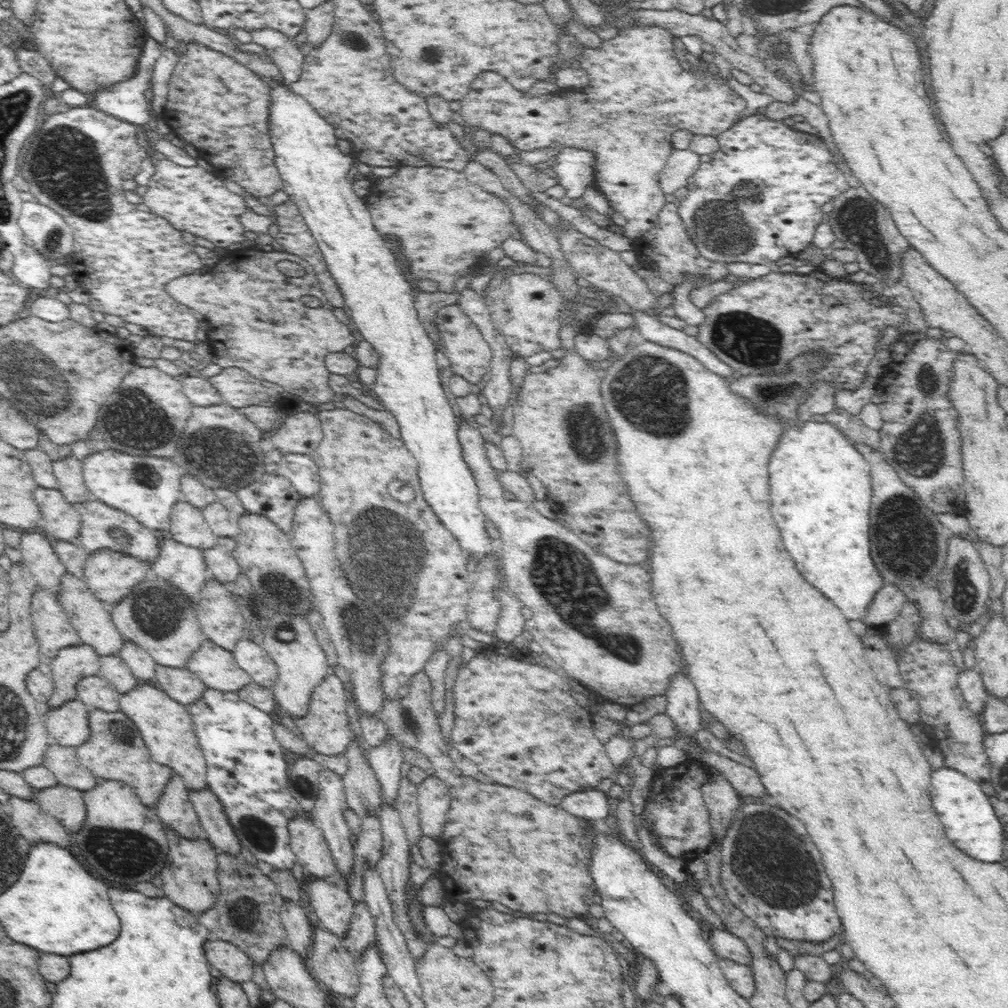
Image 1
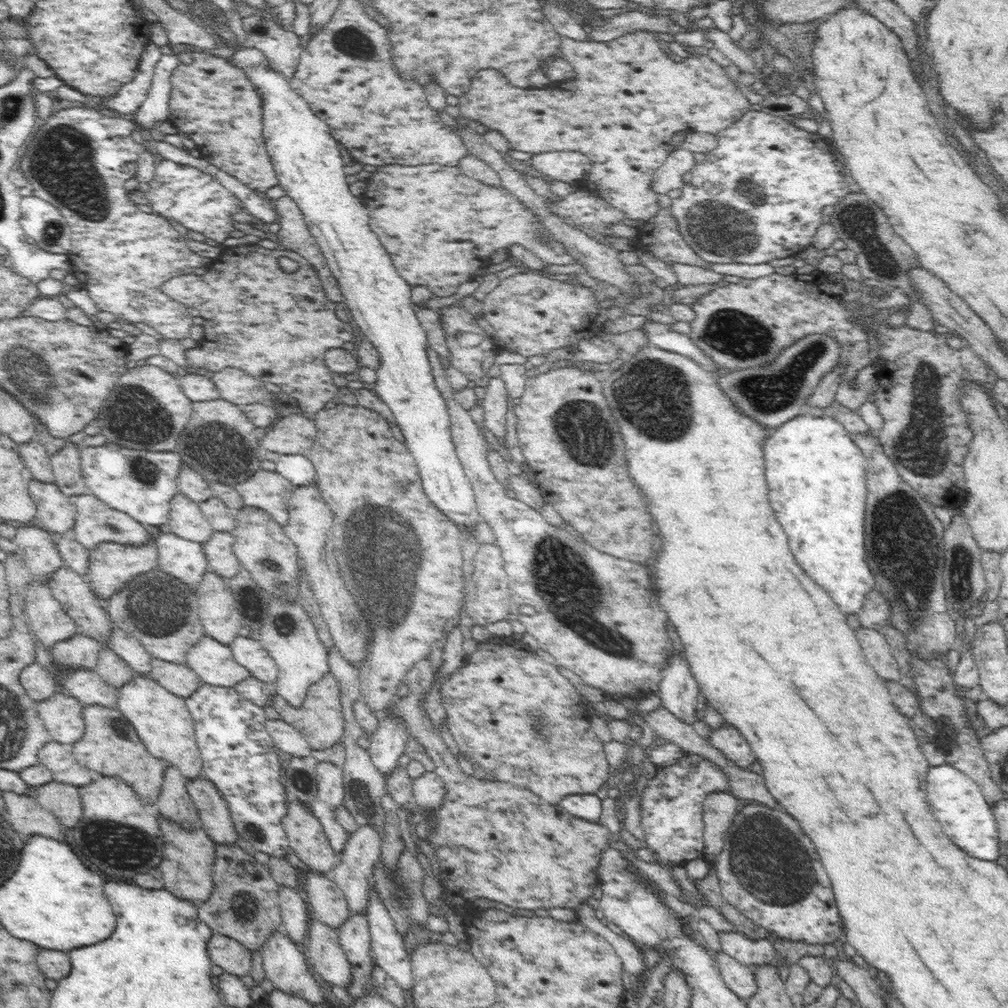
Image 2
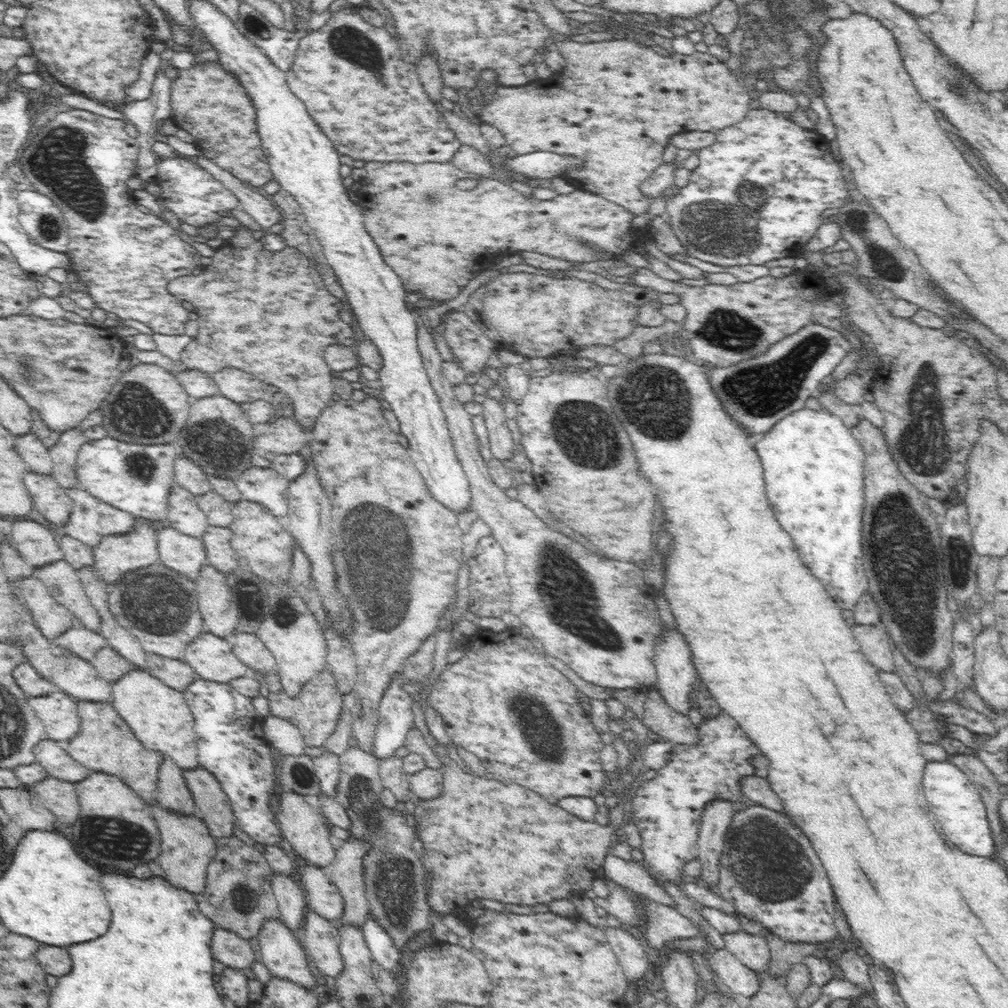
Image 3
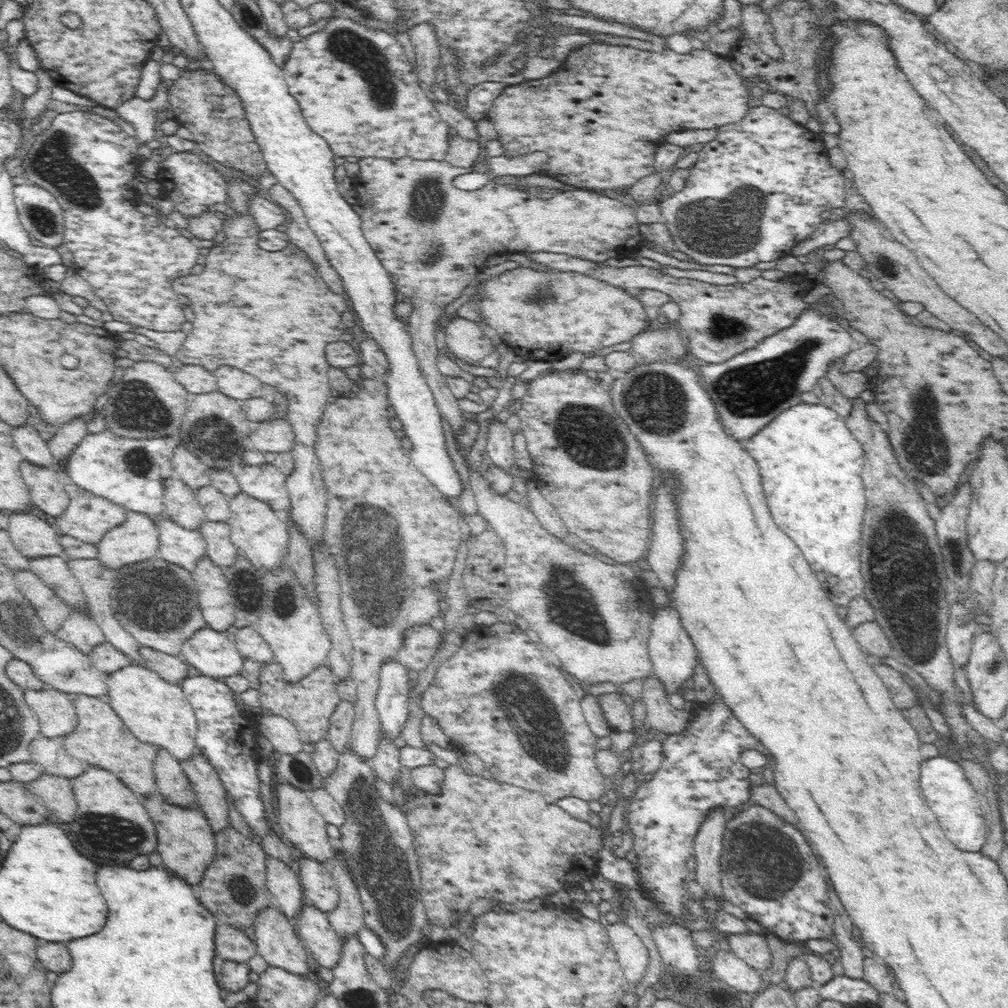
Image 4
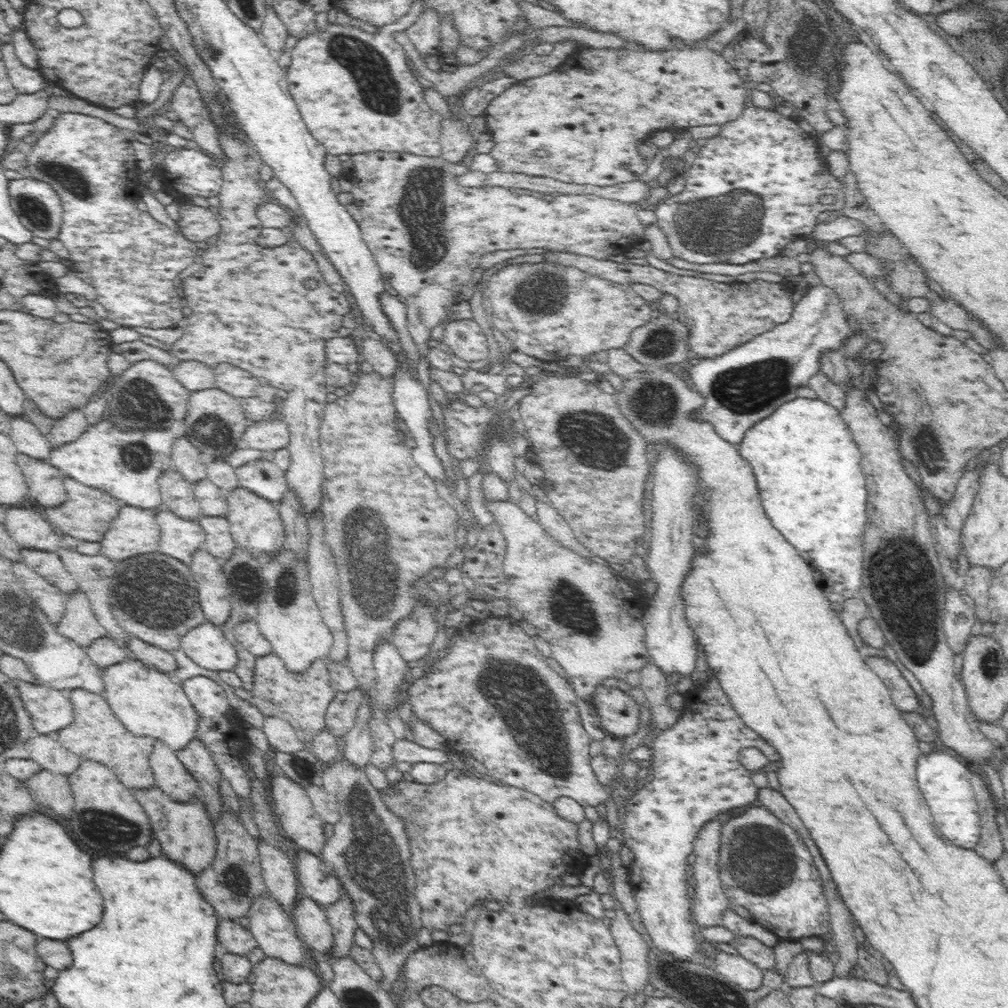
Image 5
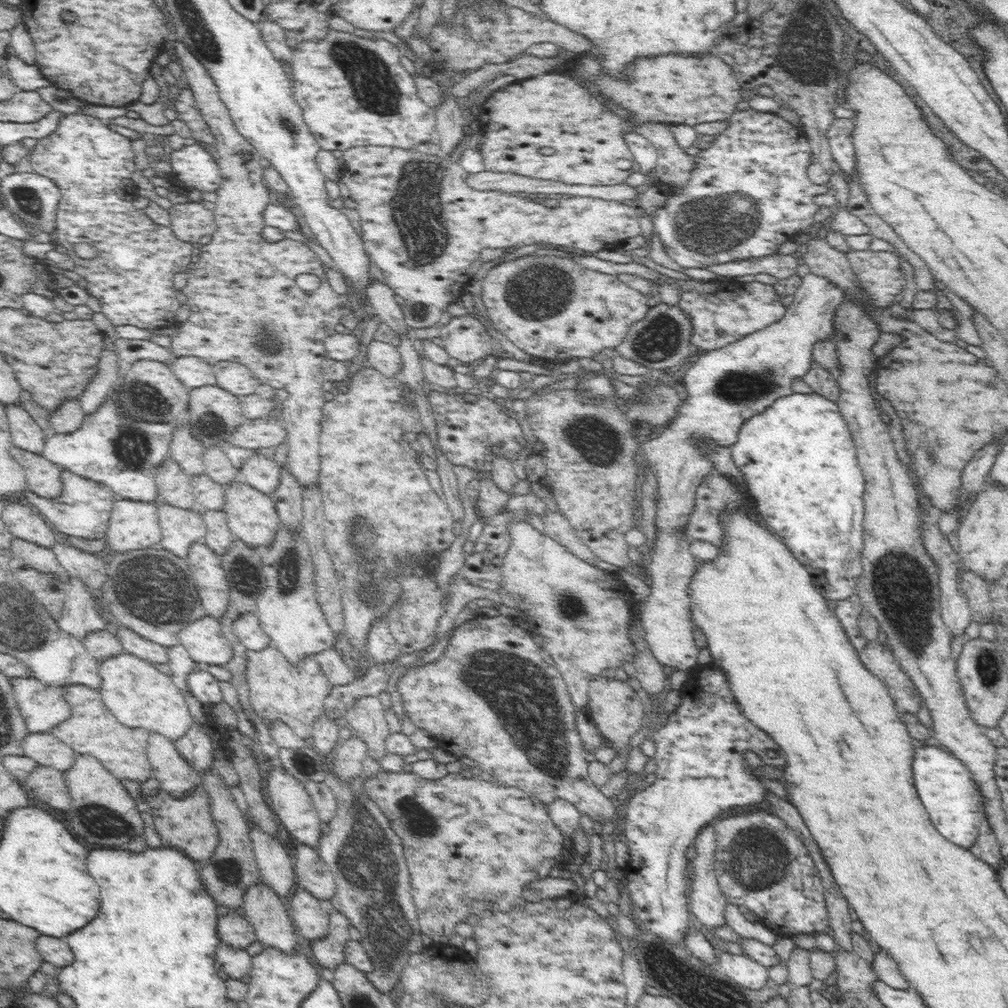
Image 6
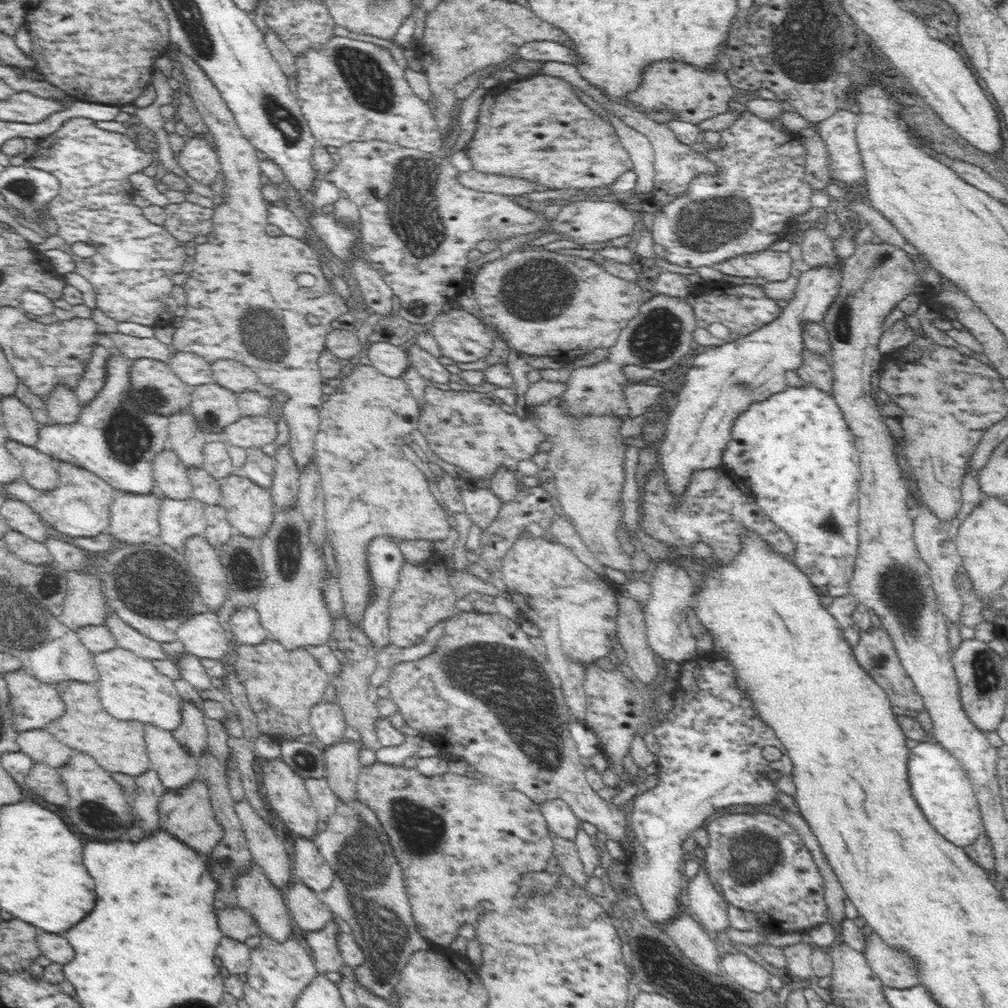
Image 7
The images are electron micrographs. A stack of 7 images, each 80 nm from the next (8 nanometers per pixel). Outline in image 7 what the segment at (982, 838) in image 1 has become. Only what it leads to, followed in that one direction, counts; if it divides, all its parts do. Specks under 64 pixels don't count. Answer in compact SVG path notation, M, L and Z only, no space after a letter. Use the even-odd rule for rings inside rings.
M921 742L910 750L908 782L912 796L916 798L928 822L952 844L964 848L984 831L977 796L966 769L940 743Z

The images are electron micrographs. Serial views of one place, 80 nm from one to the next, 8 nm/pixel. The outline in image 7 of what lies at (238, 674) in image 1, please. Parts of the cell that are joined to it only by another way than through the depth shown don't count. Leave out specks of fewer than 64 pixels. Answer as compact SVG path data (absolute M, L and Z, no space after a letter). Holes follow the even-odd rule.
M204 611L201 613L194 612L189 615L188 620L180 625L177 630L177 637L185 646L185 650L192 656L201 658L214 659L219 661L222 656L230 654L232 649L228 641L229 631L220 625L217 612Z

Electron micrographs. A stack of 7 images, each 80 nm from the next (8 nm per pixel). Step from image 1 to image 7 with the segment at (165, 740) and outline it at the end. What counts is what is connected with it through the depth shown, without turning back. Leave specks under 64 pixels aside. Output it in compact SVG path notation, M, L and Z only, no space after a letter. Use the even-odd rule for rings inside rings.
M114 647L93 655L95 668L100 675L100 680L96 683L99 699L108 714L123 721L152 723L170 732L180 724L183 699L175 688L175 682L160 673L151 660L122 647Z

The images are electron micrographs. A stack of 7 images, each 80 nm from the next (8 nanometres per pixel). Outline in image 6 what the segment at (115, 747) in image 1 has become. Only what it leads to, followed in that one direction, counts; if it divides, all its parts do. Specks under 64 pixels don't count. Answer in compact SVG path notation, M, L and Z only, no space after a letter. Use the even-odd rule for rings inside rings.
M68 684L67 686L76 686L76 694L72 694L72 700L68 702L71 708L71 715L64 719L60 724L51 728L50 732L57 736L64 744L67 744L74 752L80 755L90 755L98 759L116 778L122 780L132 780L141 784L153 776L152 767L147 755L147 744L149 732L144 728L133 729L124 726L120 721L106 708L102 695L99 690L92 690L88 686L80 684Z

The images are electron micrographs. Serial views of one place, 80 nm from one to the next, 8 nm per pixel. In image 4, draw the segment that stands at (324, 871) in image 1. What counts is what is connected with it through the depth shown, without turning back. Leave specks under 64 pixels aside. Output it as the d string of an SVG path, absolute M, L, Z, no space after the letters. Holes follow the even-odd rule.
M277 784L276 800L278 800L278 820L283 834L300 850L304 857L327 865L334 856L330 837L326 834L327 822L317 817L316 811L312 807L312 801L307 797L306 792L290 784Z

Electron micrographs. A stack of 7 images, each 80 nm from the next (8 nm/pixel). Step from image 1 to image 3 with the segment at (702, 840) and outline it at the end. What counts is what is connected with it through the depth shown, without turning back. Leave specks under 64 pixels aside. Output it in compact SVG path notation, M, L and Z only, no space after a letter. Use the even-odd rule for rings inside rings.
M722 710L718 716L705 719L697 728L697 733L696 746L673 743L670 762L656 771L655 778L642 782L631 800L629 816L633 819L642 839L639 849L643 854L643 867L660 887L664 887L665 883L682 885L680 879L684 866L699 853L697 842L704 806L712 800L729 800L730 802L743 800L740 782L745 777L754 774L755 766L752 765L752 760L756 757L761 759L760 749L756 748L736 720L724 714Z

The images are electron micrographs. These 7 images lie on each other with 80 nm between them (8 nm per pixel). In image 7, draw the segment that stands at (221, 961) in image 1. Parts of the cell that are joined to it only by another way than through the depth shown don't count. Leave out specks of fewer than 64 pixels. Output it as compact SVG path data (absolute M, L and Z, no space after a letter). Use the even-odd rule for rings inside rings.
M230 906L217 910L217 924L223 935L239 942L246 942L250 936L259 934L254 918L251 918L240 906Z

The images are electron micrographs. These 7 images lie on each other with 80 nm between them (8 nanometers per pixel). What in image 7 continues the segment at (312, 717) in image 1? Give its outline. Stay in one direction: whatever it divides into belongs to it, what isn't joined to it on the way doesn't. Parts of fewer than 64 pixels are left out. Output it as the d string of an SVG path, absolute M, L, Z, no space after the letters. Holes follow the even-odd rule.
M272 640L257 645L243 644L236 650L234 668L262 732L276 739L282 735L311 734L311 706L324 700L324 690L330 678L304 648L284 650L282 644ZM304 654L308 656L306 660Z

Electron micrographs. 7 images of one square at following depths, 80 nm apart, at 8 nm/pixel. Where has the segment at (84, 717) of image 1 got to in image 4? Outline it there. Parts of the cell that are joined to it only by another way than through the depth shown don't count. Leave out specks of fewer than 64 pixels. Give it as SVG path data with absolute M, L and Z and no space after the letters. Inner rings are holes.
M24 689L23 695L28 708L36 714L42 736L62 738L74 730L77 712L70 694L58 689Z

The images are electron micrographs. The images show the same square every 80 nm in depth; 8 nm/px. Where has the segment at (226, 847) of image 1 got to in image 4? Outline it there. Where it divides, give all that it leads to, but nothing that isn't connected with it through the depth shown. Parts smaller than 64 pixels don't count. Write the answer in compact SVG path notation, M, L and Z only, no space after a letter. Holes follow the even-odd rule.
M196 750L190 758L183 760L181 767L196 793L194 806L203 810L208 826L213 832L230 826L226 790L212 763Z

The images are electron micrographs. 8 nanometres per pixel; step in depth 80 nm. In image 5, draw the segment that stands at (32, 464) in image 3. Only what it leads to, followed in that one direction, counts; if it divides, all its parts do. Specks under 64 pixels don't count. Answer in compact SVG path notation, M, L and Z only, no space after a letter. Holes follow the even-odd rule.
M13 416L9 420L10 431L18 453L28 455L35 460L49 462L51 443L38 428L38 421Z

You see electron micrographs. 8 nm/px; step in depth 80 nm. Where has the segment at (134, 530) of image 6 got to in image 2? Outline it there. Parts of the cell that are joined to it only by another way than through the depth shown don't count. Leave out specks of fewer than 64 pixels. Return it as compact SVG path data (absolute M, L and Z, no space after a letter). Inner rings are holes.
M155 532L144 546L123 546L112 542L102 543L89 553L88 573L85 576L92 590L98 598L109 600L109 598L124 588L132 578L140 577L144 573L151 572L156 567L158 560L158 548L155 544Z

